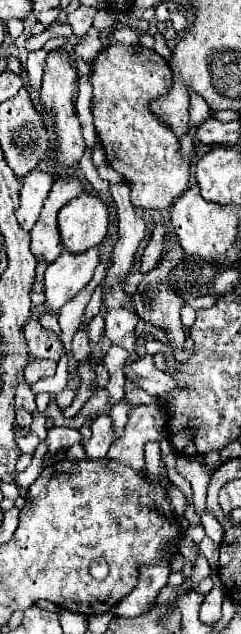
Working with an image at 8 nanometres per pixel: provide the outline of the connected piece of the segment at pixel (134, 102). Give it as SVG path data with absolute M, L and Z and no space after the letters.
M114 44L100 52L100 56L92 64L92 86L94 86L94 126L96 134L106 150L106 158L110 166L128 182L132 184L132 204L144 210L162 212L170 208L170 204L182 196L182 192L190 186L190 160L180 156L180 140L174 136L172 128L158 120L152 114L150 104L160 94L166 94L172 88L172 70L162 56L154 50L144 46L126 46Z

